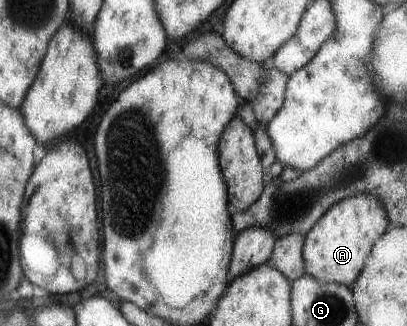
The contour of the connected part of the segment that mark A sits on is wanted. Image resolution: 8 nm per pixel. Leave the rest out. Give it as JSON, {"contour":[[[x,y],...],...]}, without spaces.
{"contour":[[[369,193],[345,197],[328,209],[309,233],[304,235],[305,275],[315,277],[323,283],[351,287],[359,277],[373,244],[390,225],[386,207],[383,207],[379,197],[373,197]]]}

